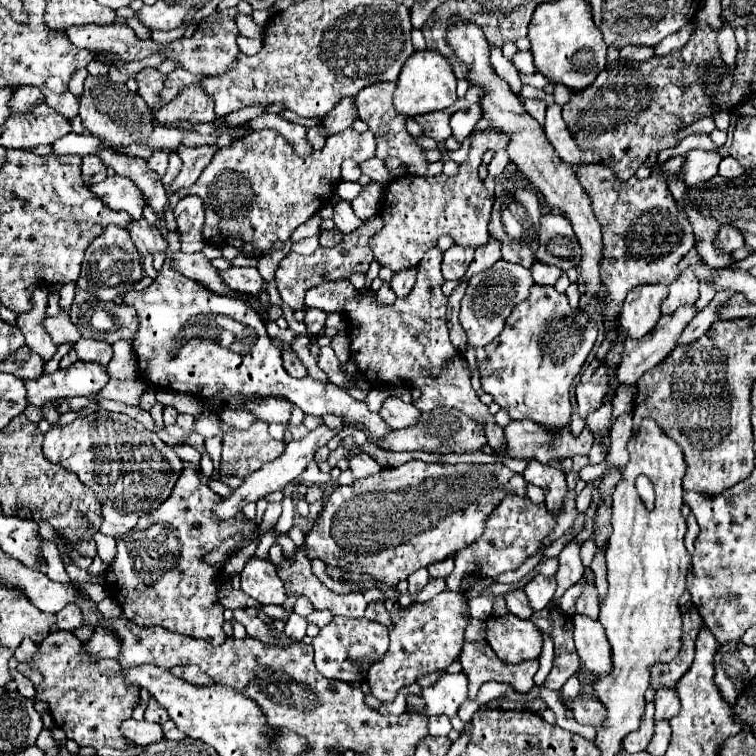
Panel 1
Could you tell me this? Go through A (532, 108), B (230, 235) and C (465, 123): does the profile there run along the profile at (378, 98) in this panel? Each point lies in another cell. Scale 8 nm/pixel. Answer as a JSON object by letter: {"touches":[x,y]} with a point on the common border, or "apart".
{"A":"apart","B":{"touches":[375,139]},"C":"apart"}

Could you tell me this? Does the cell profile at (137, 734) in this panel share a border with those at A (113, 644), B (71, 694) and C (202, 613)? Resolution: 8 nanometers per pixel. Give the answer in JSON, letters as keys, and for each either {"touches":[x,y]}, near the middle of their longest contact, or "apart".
{"A":"apart","B":{"touches":[124,734]},"C":"apart"}

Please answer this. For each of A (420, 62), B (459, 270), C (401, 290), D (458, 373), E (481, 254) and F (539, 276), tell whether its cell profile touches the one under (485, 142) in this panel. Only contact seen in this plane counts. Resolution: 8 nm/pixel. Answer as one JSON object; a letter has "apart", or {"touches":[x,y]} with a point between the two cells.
{"A":"apart","B":{"touches":[464,246]},"C":{"touches":[406,268]},"D":{"touches":[424,254]},"E":{"touches":[483,244]},"F":"apart"}

